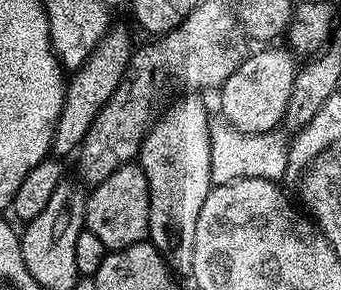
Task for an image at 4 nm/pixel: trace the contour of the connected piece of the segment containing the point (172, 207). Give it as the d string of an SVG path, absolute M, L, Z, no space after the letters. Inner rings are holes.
M203 95L181 96L184 97L172 105L169 103L152 121L140 147L138 163L146 174L150 198L147 239L158 251L166 254L173 273L188 274L194 266L194 230L198 230L198 213L214 185L208 108L200 97Z

